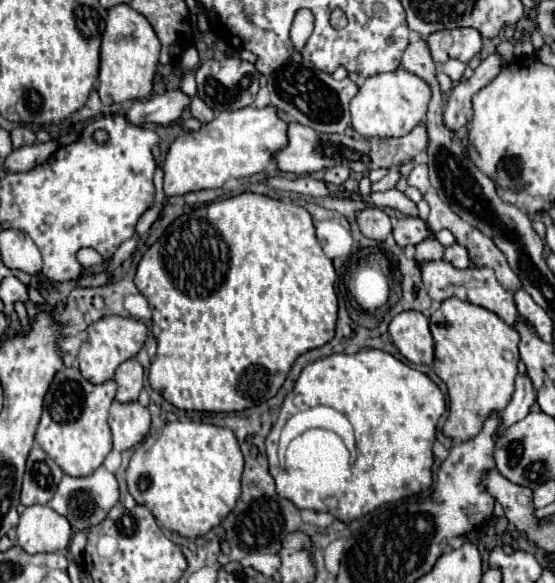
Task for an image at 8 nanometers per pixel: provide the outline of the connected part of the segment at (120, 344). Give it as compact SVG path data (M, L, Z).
M107 315L103 319L91 323L91 327L87 327L85 331L87 331L87 339L81 343L77 359L79 359L81 375L95 385L111 379L115 369L123 361L135 357L147 339L145 323L141 323L139 319L133 319L133 317L119 317L119 315Z

